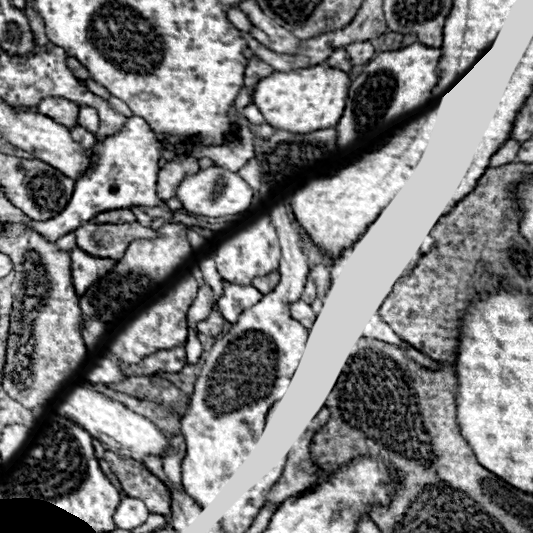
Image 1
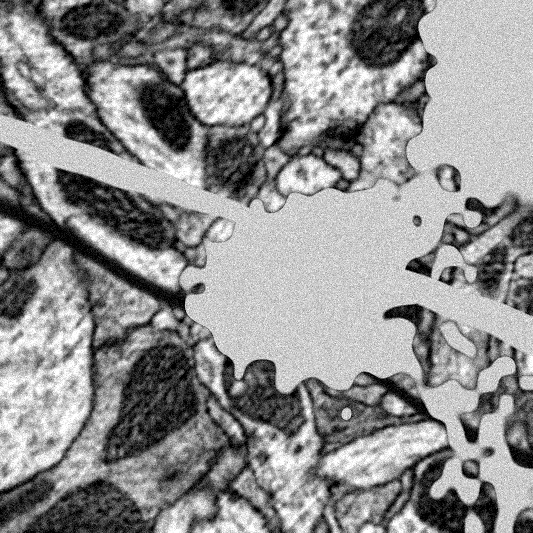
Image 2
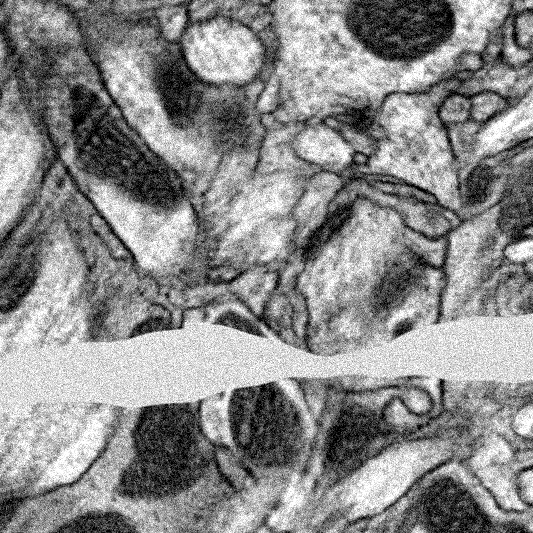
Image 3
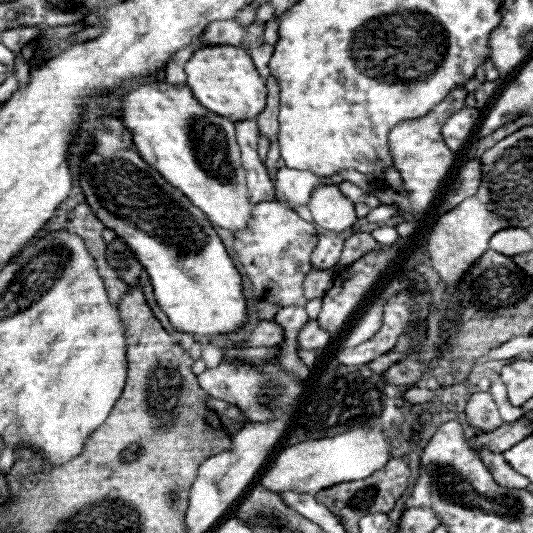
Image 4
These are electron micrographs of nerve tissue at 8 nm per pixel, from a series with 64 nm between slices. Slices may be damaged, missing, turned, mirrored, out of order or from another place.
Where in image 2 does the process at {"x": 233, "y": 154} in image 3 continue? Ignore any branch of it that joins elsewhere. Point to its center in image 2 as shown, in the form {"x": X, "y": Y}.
{"x": 222, "y": 234}

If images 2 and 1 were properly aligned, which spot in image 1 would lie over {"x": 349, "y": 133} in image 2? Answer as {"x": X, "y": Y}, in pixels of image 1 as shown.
{"x": 171, "y": 147}

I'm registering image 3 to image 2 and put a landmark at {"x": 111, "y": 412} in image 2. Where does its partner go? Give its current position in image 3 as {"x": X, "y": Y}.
{"x": 123, "y": 451}

